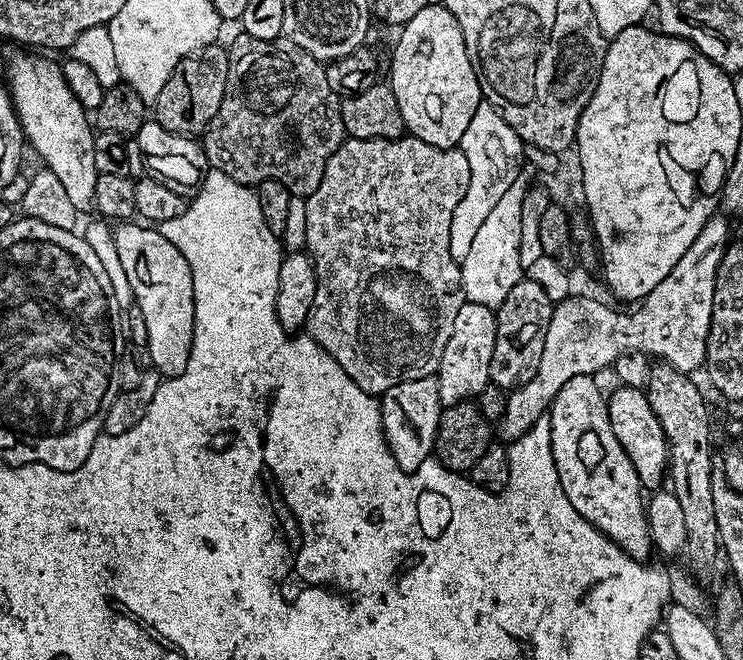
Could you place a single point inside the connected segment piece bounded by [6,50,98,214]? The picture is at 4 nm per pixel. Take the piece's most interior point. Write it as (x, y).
(59, 129)

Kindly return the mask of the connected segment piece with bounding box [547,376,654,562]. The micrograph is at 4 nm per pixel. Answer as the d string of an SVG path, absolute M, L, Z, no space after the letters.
M591 376L570 378L562 390L552 400L550 415L547 417L552 431L552 453L558 470L558 478L562 482L562 490L566 498L570 498L570 506L586 518L604 536L615 540L616 545L636 560L647 561L647 556L654 552L652 534L648 529L648 513L646 496L630 458L626 458L626 450L622 450L622 442L614 438L614 430L610 427L610 414L605 393L600 393L597 381Z

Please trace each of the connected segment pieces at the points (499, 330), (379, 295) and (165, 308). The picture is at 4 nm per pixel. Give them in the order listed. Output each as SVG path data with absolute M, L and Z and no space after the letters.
M522 278L510 289L510 294L501 302L496 313L496 337L494 338L494 358L490 358L489 381L499 388L511 390L520 388L534 374L542 362L542 346L546 346L546 330L554 303L538 283Z
M405 134L399 140L383 140L382 138L354 140L348 138L341 144L339 150L325 162L322 182L318 182L318 190L314 190L314 194L310 194L305 199L306 242L304 243L304 248L308 255L312 257L316 267L316 277L318 278L318 290L314 290L314 306L310 306L306 332L314 342L318 342L318 346L322 346L322 350L326 350L330 354L330 358L334 358L334 362L338 362L338 366L342 366L342 370L346 370L346 374L350 374L350 378L354 378L354 382L358 382L358 386L362 386L362 390L373 394L382 394L386 390L390 390L390 386L398 386L398 382L436 376L439 373L440 363L442 362L442 350L446 350L446 342L450 342L450 334L454 334L454 318L458 318L458 310L462 310L462 306L466 303L464 287L462 286L462 274L460 273L461 261L455 260L450 254L450 226L454 218L454 210L458 210L458 202L462 202L462 198L466 198L466 186L470 186L470 162L466 162L466 154L460 151L459 147L435 148L411 134Z
M120 222L115 225L114 235L118 262L122 262L132 299L146 318L146 353L148 352L149 358L152 359L151 367L164 378L182 374L186 362L190 362L194 338L194 282L190 266L178 250L178 246L174 246L174 242L167 240L155 227L145 226L140 222Z

